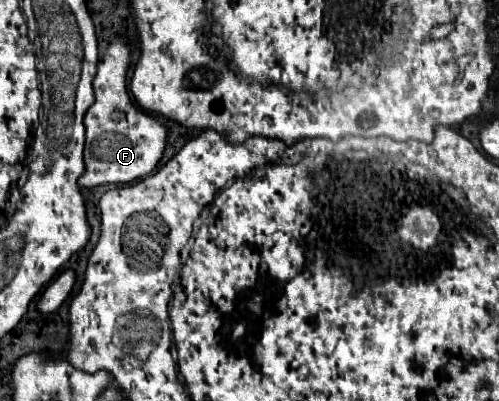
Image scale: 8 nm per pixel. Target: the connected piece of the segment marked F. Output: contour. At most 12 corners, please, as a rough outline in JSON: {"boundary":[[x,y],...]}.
{"boundary":[[112,40],[84,116],[78,184],[150,174],[166,126],[126,90],[124,40]]}

